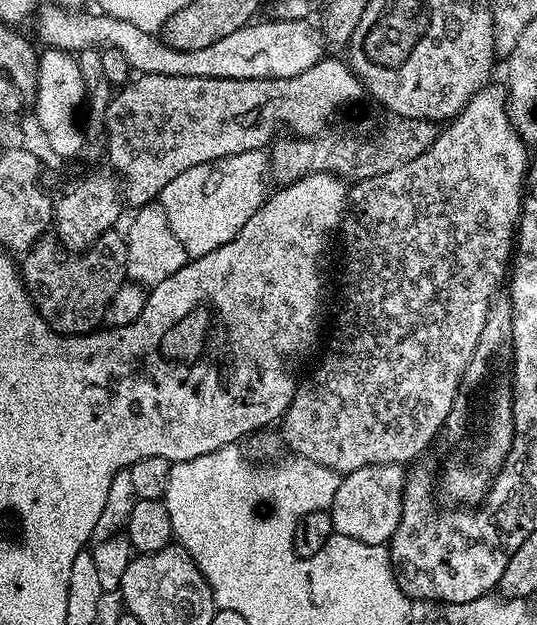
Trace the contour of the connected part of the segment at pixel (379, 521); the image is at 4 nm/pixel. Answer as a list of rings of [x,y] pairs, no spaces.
[[[368,464],[354,472],[344,473],[339,490],[335,490],[331,509],[334,533],[347,535],[349,538],[355,538],[368,544],[388,545],[389,540],[395,534],[395,526],[399,526],[406,475],[406,469],[399,464]]]

